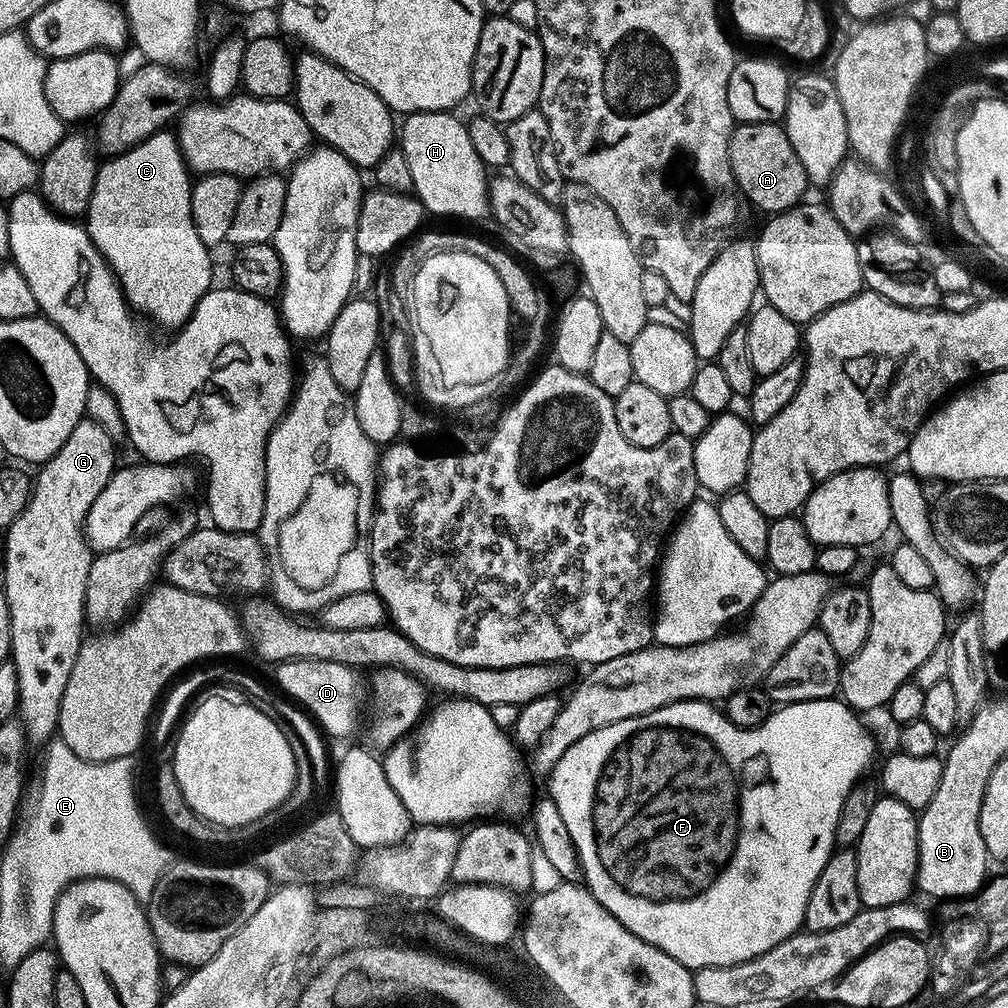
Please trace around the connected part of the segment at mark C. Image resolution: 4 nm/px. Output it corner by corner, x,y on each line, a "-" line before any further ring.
168,130
155,132
141,144
135,144
119,156
105,159
97,167
94,194
86,213
88,236
116,275
129,308
133,313
141,317
149,316
154,323
171,330
183,328
200,299
214,284
213,253
202,242
202,238
198,238
198,230
194,230
194,218
190,210
193,181
188,180
188,176
190,169
184,162
175,135

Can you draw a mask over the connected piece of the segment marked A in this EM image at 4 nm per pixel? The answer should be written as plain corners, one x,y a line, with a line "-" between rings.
737,123
728,137
728,161
739,195
745,196
754,207
761,208
767,214
796,207
805,199
804,191
809,191
806,170
802,170
802,162
798,154
794,154
794,146
790,146
783,123

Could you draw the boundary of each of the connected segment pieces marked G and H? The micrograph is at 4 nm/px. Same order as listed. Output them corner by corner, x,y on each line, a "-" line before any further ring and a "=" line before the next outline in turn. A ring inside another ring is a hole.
89,418
80,420
70,438
66,438
64,445
37,471
41,472
34,476
26,506
6,529
8,537
4,540
2,598
8,604
12,623
10,659
18,670
18,719
24,725
24,735
29,745
47,745
58,732
62,694
66,690
66,682
70,682
74,658
86,636
84,599
94,553
84,539
84,519
94,498
102,494
106,482
110,482
113,472
117,471
116,450
117,445
100,424
=
409,112
403,117
404,128
398,132
398,147
406,154
406,162
410,162
410,175
414,178
412,192
429,213
437,212
440,216
465,216
468,220
476,220
479,216
489,215
489,183
490,176
484,164
478,158
474,145
470,143
467,123
446,112

